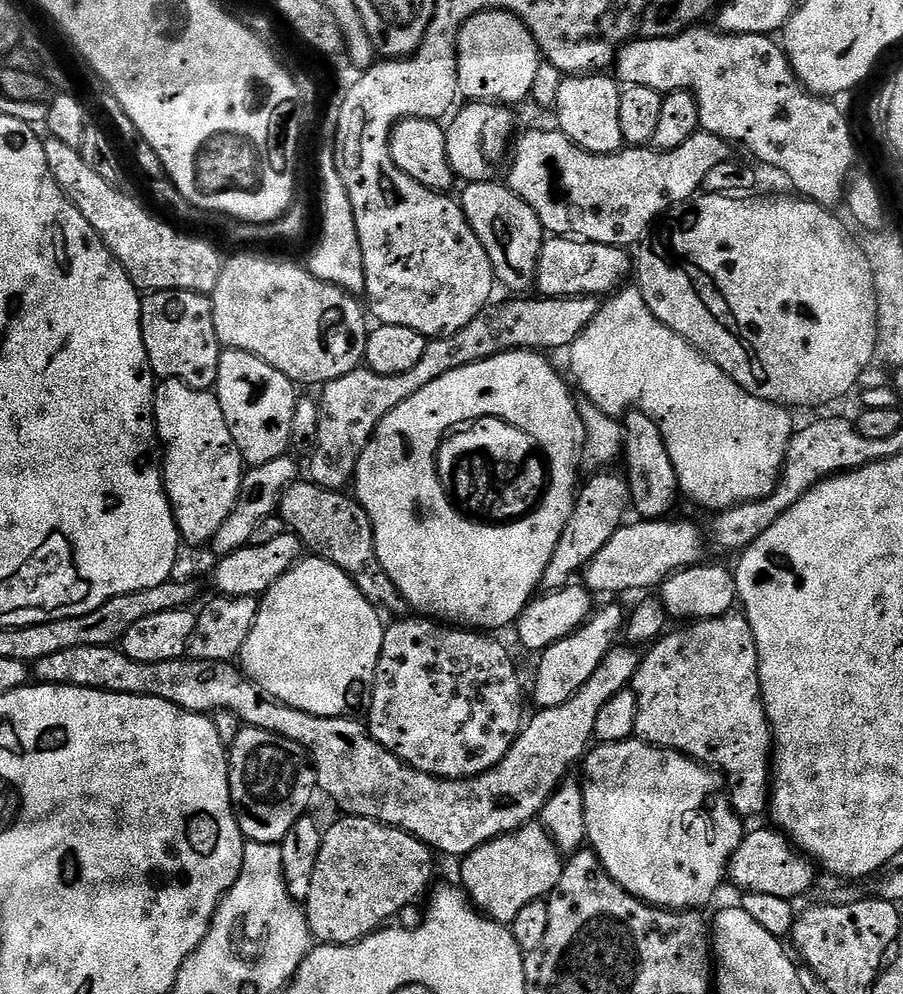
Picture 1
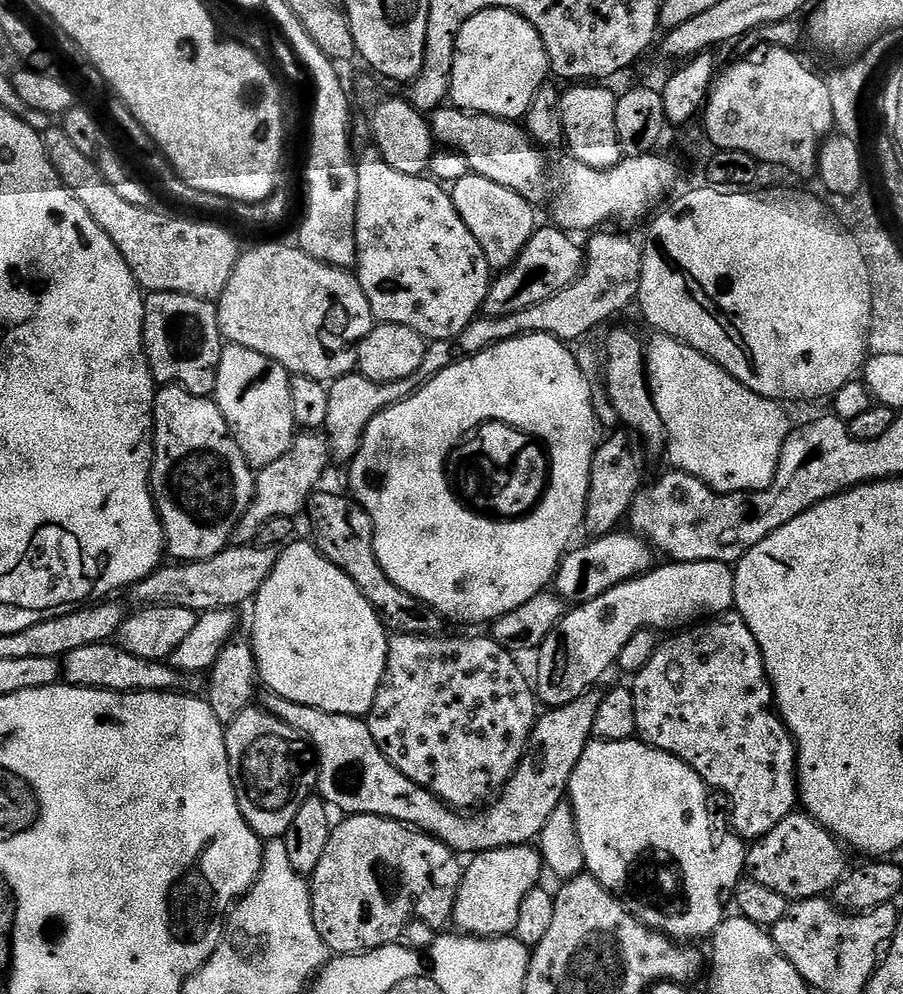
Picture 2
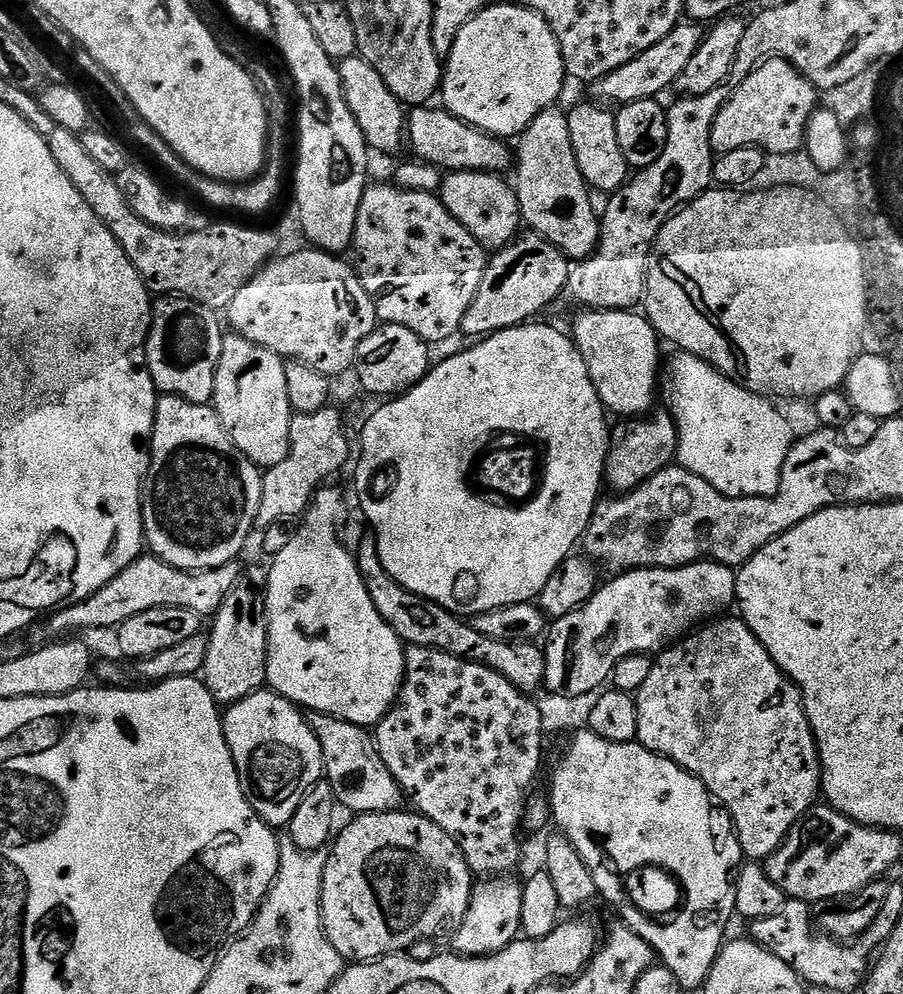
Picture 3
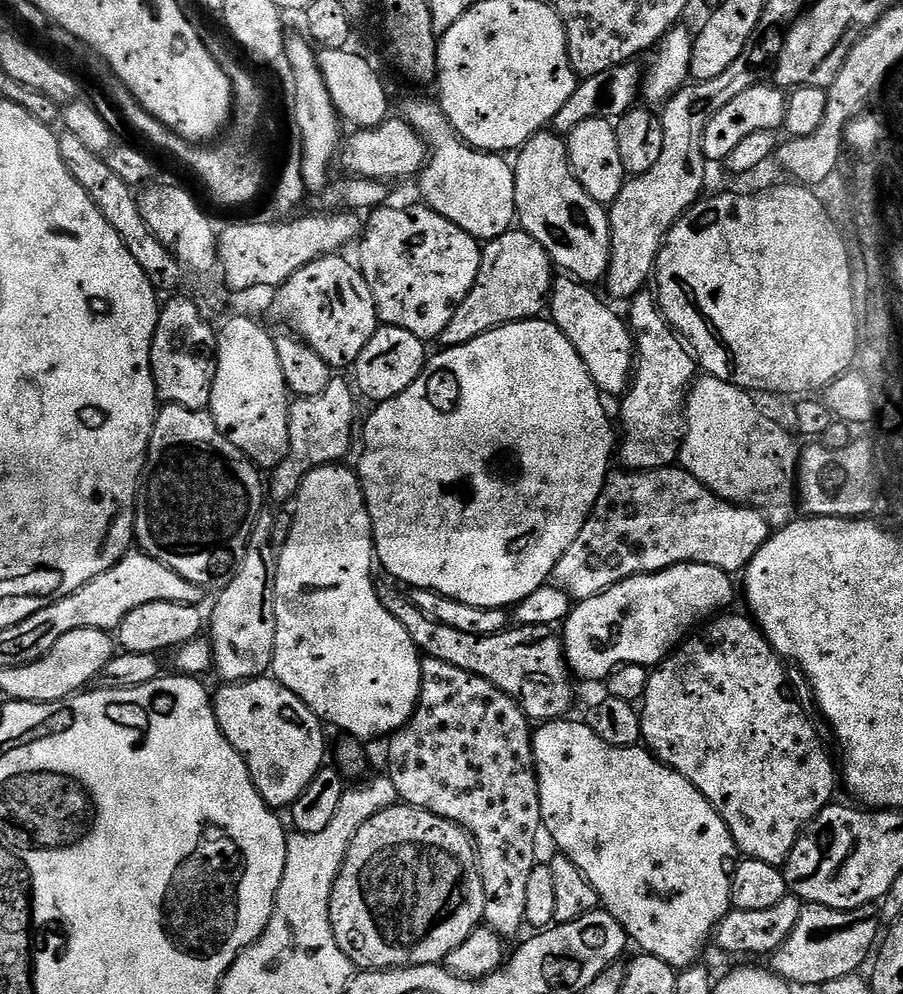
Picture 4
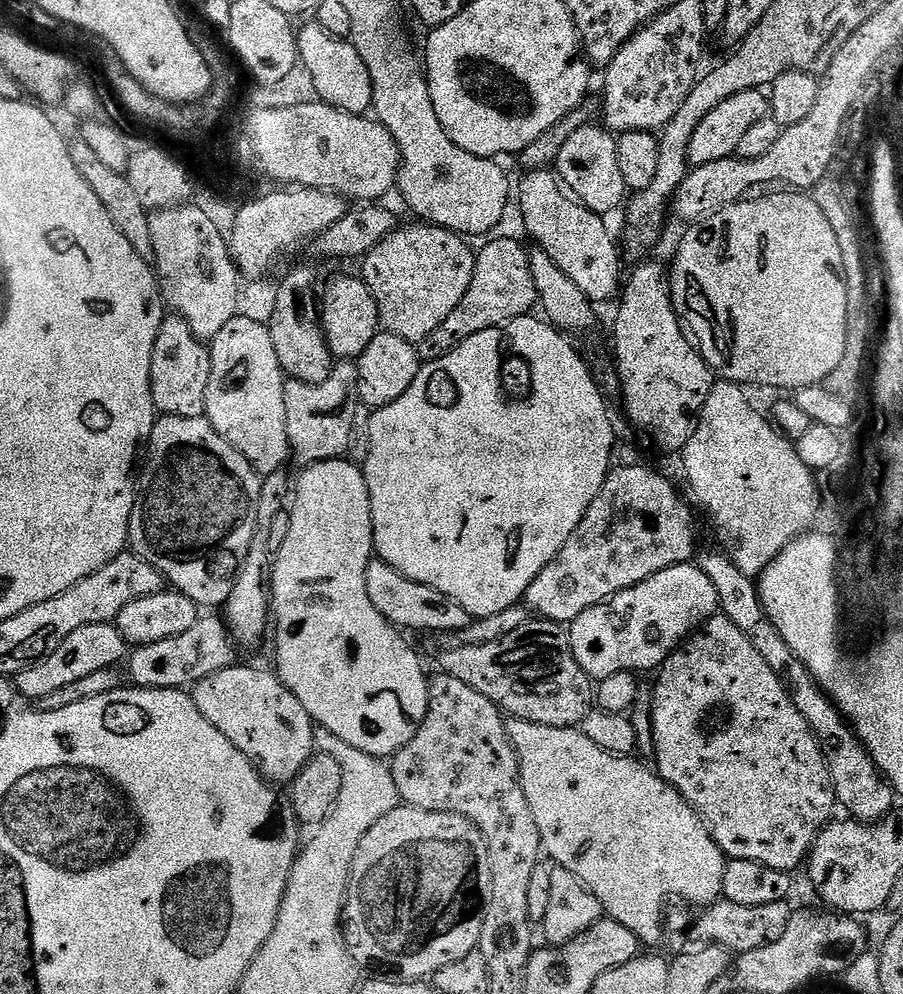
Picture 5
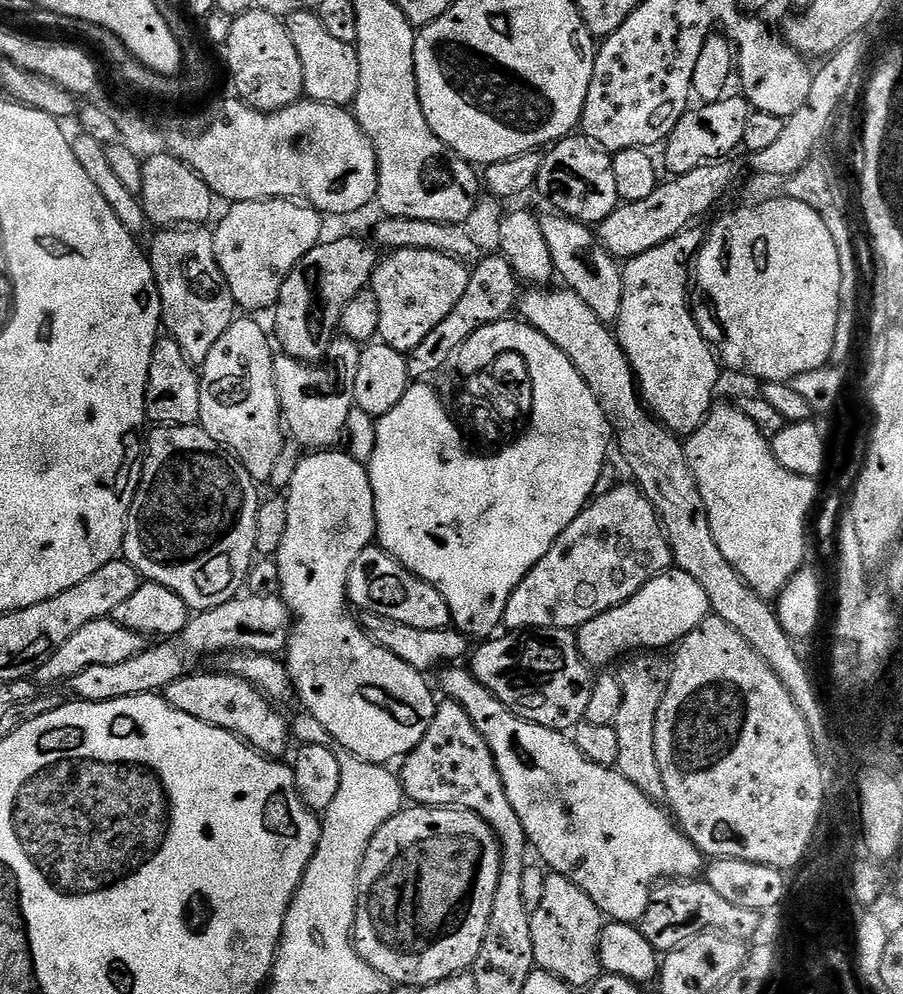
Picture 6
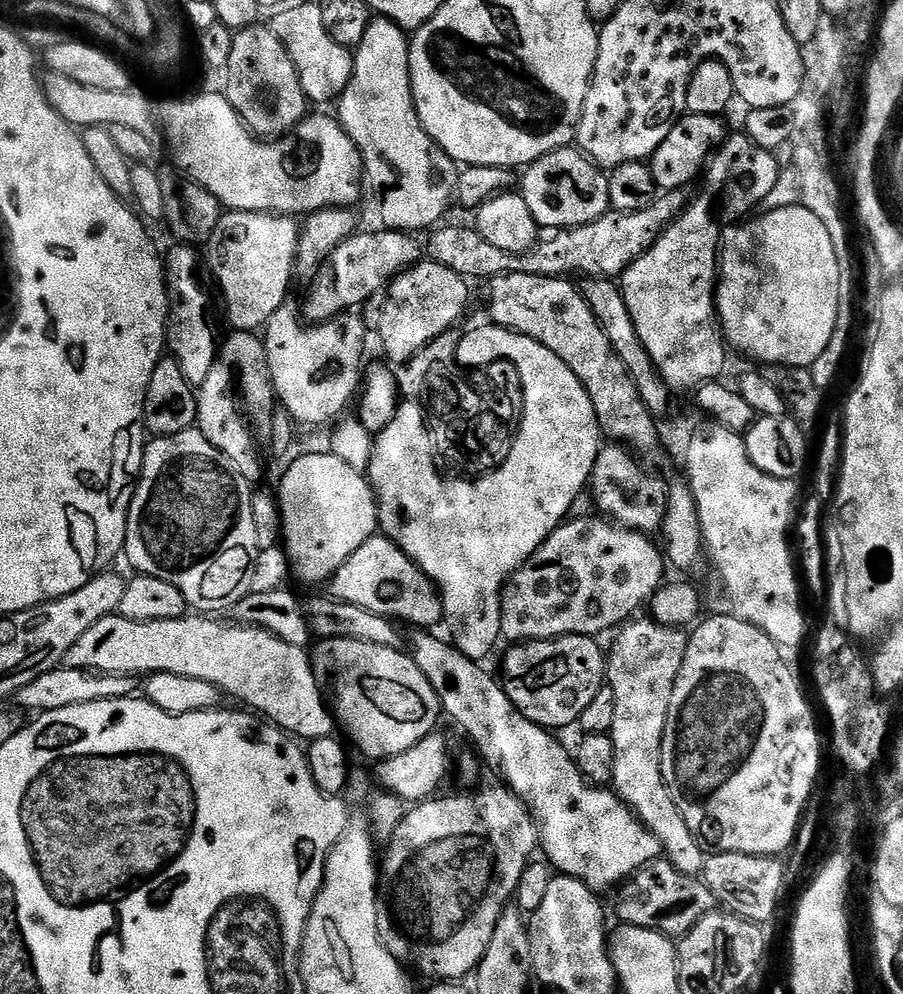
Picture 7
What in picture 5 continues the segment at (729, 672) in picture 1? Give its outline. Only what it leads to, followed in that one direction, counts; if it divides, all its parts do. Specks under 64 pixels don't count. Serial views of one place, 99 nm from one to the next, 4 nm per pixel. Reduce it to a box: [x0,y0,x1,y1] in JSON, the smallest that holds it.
[650,614,837,874]

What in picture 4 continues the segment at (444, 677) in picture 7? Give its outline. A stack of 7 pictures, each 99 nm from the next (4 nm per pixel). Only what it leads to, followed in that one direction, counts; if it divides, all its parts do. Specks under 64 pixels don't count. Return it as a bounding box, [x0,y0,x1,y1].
[532,718,737,970]

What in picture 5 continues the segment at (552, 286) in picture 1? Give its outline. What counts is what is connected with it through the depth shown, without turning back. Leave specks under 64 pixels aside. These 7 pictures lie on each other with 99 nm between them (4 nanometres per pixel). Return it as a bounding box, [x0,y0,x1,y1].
[418,240,538,361]

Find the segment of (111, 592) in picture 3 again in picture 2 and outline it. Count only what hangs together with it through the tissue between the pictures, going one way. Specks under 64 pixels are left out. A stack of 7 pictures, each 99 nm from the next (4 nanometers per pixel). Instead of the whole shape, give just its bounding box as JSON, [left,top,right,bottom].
[130,544,277,614]

